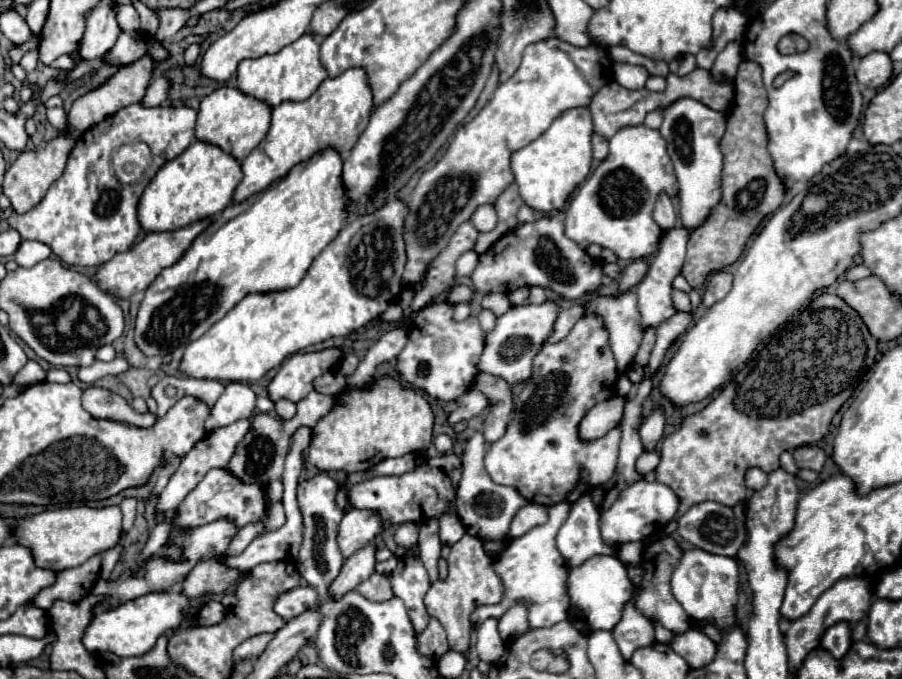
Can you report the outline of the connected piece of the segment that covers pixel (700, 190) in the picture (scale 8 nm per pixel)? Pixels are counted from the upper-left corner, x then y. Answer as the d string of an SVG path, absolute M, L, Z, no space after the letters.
M681 98L663 112L659 132L667 140L667 152L679 180L679 222L689 232L697 230L721 200L723 154L719 150L719 140L725 134L725 124L727 120L723 112L711 110L693 98Z

